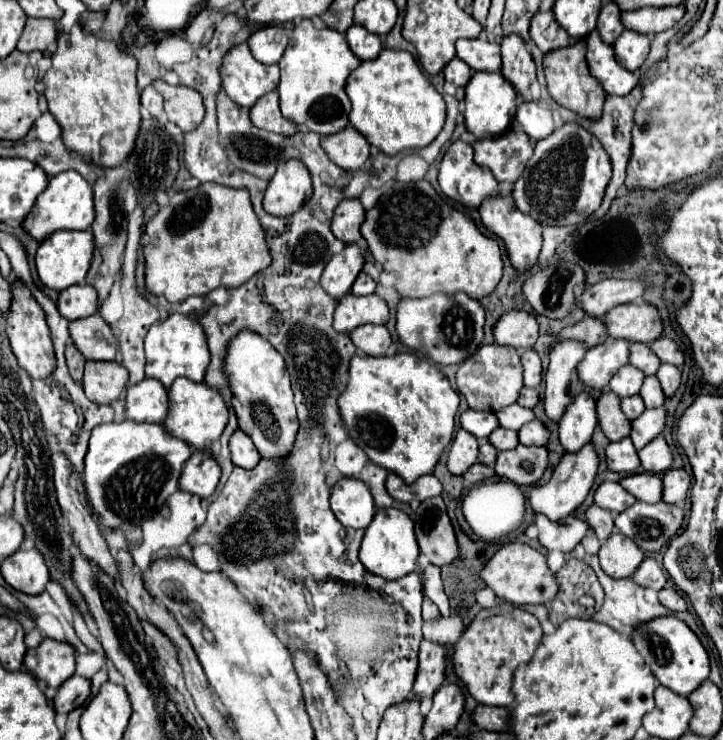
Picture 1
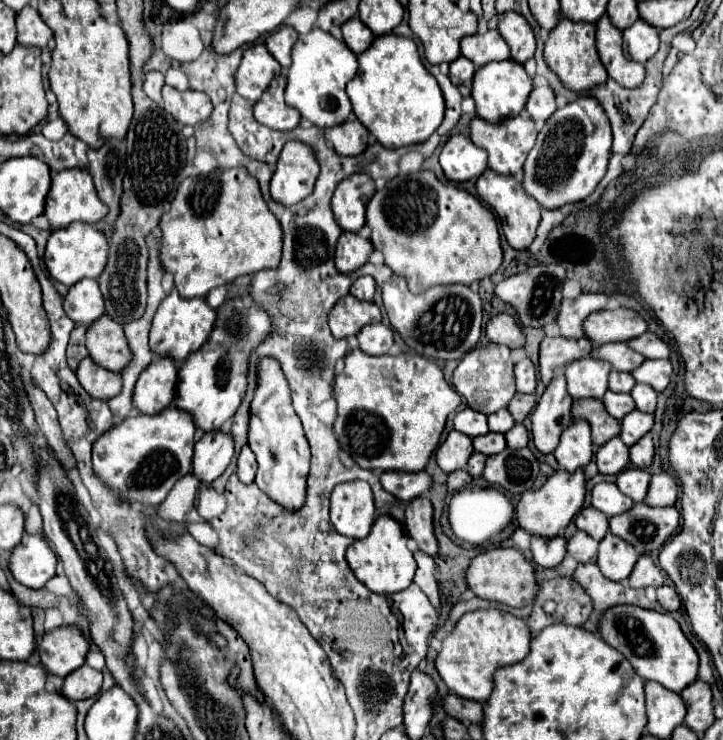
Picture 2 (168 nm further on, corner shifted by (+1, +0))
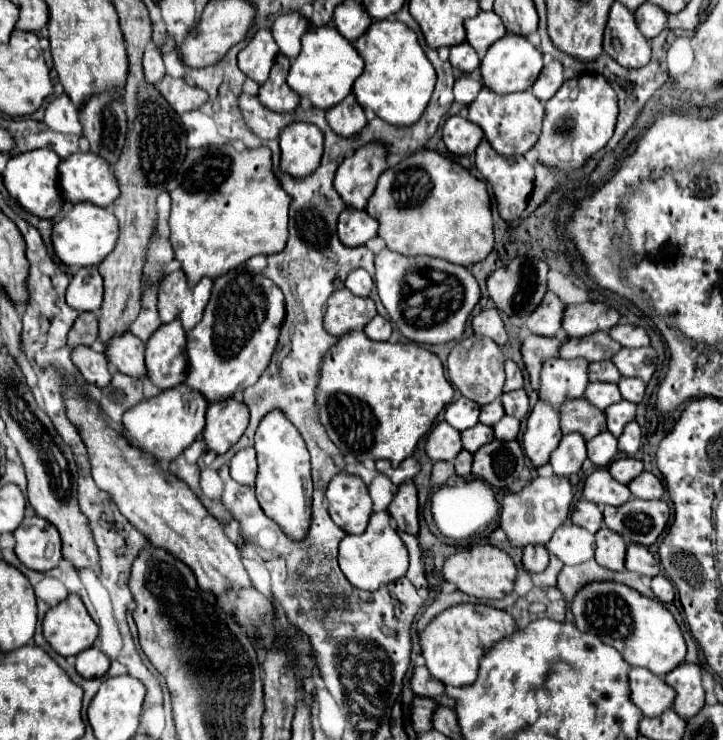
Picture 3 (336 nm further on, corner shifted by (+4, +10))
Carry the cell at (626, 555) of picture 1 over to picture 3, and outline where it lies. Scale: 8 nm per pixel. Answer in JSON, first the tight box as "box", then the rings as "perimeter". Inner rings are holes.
{"box":[596,528,628,570],"perimeter":[[[600,528],[596,532],[596,562],[608,570],[624,570],[628,544],[622,536],[616,536],[610,528]]]}

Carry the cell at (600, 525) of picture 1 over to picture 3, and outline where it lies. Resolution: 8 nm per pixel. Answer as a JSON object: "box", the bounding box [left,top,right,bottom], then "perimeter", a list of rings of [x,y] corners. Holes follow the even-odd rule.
{"box":[572,500,602,534],"perimeter":[[[580,500],[580,502],[576,502],[576,506],[572,510],[572,522],[586,528],[592,534],[596,534],[602,526],[602,510],[588,500]]]}

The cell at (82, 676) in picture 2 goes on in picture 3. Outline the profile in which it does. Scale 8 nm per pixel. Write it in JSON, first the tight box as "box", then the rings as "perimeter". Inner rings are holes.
{"box":[74,648,110,680],"perimeter":[[[88,648],[88,650],[80,652],[76,656],[76,664],[74,664],[76,672],[82,678],[86,678],[86,680],[90,680],[90,678],[102,678],[108,672],[108,666],[110,666],[108,656],[102,654],[100,650],[96,650],[96,648]]]}

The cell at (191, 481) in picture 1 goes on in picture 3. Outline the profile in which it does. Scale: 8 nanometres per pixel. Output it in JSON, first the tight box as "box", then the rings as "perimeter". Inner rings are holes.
{"box":[202,400,248,456],"perimeter":[[[222,400],[220,404],[210,404],[206,410],[206,426],[202,440],[208,452],[216,456],[226,454],[234,446],[248,426],[248,408],[242,402]]]}

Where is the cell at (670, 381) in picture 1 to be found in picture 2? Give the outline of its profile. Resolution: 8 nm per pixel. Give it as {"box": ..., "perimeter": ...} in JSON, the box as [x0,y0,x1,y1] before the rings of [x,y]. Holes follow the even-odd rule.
{"box":[631,360,671,392],"perimeter":[[[643,360],[641,366],[631,370],[631,376],[639,384],[647,384],[657,392],[663,392],[671,378],[671,362],[669,360]]]}

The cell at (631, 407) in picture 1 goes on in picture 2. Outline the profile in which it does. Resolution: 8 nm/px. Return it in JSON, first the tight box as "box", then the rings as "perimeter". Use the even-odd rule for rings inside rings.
{"box":[603,390,635,420],"perimeter":[[[611,390],[605,392],[605,396],[603,396],[603,406],[605,406],[605,410],[607,410],[613,418],[617,418],[617,420],[621,420],[625,414],[629,414],[629,412],[635,408],[633,398],[631,398],[629,394],[615,394],[615,392],[611,392]]]}

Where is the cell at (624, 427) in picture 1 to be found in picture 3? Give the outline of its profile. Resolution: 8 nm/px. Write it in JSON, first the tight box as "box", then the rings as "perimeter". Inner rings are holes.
{"box":[560,398,608,440],"perimeter":[[[584,398],[566,400],[560,406],[560,428],[562,434],[580,432],[586,440],[608,430],[604,412],[598,410],[594,404],[588,404],[588,400]]]}

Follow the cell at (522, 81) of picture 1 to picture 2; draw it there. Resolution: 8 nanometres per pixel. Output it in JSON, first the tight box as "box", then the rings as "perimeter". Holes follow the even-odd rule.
{"box":[499,10,535,64],"perimeter":[[[515,10],[499,14],[499,32],[511,48],[511,58],[519,64],[533,58],[535,54],[535,34],[529,22]]]}

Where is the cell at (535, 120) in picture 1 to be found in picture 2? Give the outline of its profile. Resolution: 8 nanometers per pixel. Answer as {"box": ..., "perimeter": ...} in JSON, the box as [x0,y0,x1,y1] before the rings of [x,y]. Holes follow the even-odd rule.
{"box":[525,86,557,122],"perimeter":[[[541,86],[541,88],[533,90],[531,98],[527,100],[525,110],[535,122],[545,122],[557,110],[553,90],[549,86]]]}

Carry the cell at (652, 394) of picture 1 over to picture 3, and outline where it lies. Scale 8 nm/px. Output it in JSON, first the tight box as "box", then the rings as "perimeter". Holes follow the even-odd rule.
{"box":[618,378,646,404],"perimeter":[[[622,378],[618,382],[618,388],[620,388],[622,398],[628,402],[634,402],[634,404],[640,404],[644,398],[644,392],[646,392],[644,380],[636,380],[636,378]]]}

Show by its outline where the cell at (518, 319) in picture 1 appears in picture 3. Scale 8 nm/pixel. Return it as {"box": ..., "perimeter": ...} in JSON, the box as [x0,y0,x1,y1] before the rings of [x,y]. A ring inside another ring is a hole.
{"box":[472,308,508,346],"perimeter":[[[496,308],[482,310],[478,316],[474,316],[472,328],[474,328],[476,334],[488,336],[488,338],[492,338],[496,344],[500,344],[500,346],[504,346],[504,344],[508,342],[508,334],[506,334],[504,322],[502,322],[500,312],[498,312]]]}

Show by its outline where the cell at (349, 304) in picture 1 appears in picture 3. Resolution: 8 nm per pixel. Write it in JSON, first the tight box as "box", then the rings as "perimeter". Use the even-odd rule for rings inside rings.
{"box":[324,288,376,336],"perimeter":[[[346,288],[336,290],[326,304],[324,328],[340,336],[340,330],[346,334],[350,330],[362,330],[376,316],[376,306],[372,298],[360,298],[348,292]]]}

